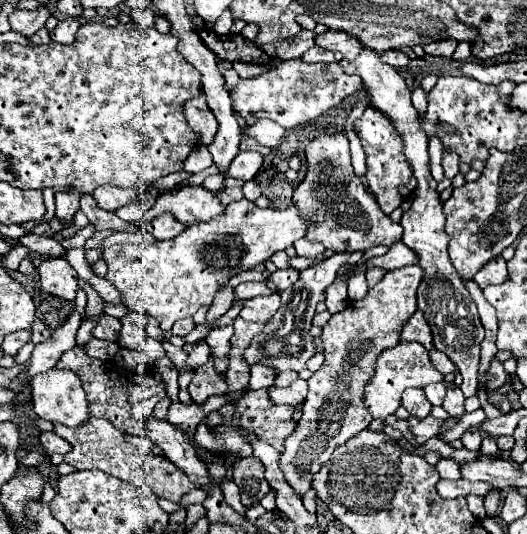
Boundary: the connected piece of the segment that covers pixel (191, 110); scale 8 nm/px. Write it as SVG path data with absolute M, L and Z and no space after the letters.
M199 94L193 100L187 100L185 118L203 144L209 144L213 140L213 136L217 132L217 120L215 120L213 112L209 112L209 106L207 106L203 94Z

